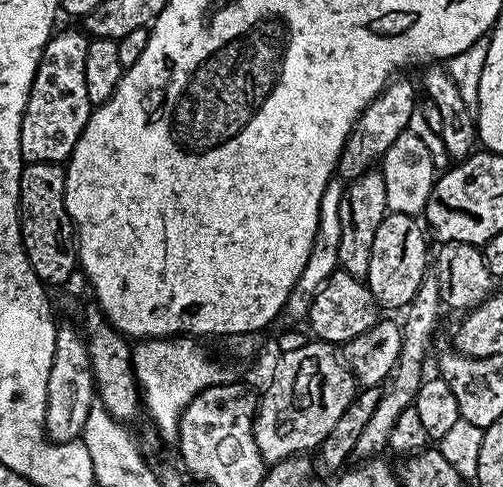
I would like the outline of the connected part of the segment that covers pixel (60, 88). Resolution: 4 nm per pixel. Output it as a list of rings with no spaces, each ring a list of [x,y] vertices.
[[[69,29],[66,33],[58,32],[49,38],[41,53],[41,62],[33,76],[29,88],[29,98],[21,116],[21,155],[29,163],[65,163],[73,154],[75,143],[89,122],[91,106],[87,95],[87,79],[85,78],[85,51],[87,37],[84,32]]]

